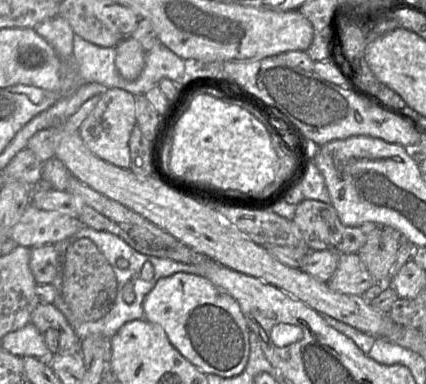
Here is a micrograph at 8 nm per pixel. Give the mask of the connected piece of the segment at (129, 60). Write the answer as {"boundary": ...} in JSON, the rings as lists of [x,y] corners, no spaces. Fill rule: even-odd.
{"boundary":[[[129,36],[116,46],[115,65],[120,76],[127,81],[136,80],[145,66],[146,51]]]}

